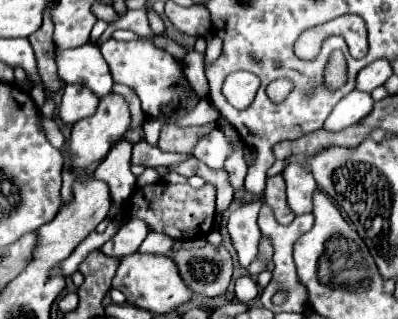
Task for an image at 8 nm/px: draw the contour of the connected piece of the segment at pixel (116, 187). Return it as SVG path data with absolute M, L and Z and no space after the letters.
M119 140L105 160L93 170L93 176L99 180L105 180L111 188L113 202L117 206L123 206L127 202L127 196L135 190L135 176L129 170L131 160L131 148L133 144L129 140Z

